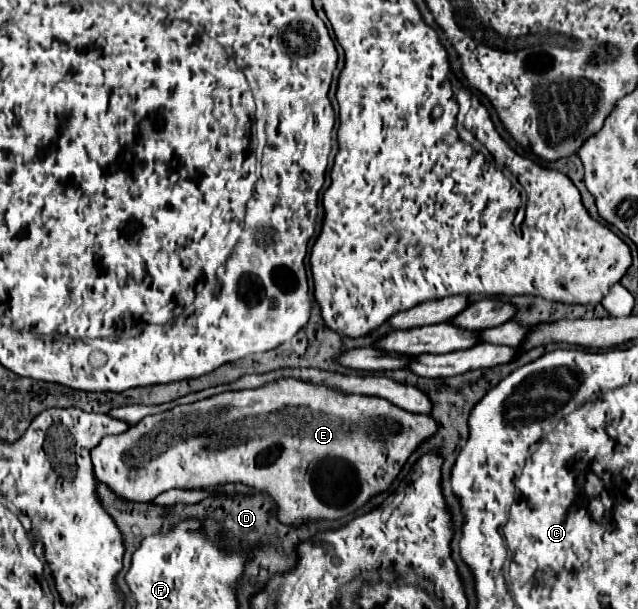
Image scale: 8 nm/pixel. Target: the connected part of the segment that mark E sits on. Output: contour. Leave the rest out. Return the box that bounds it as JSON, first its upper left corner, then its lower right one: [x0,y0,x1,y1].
[91,377,439,527]

